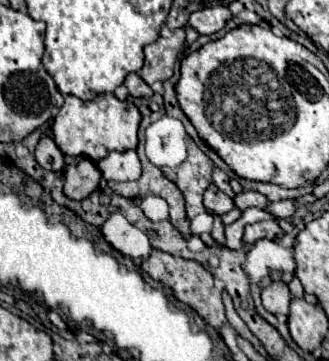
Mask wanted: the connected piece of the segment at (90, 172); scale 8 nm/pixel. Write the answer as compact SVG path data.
M88 157L72 159L64 169L64 193L70 199L76 201L86 199L92 191L98 189L100 181L102 181L102 173L96 167L96 163Z

